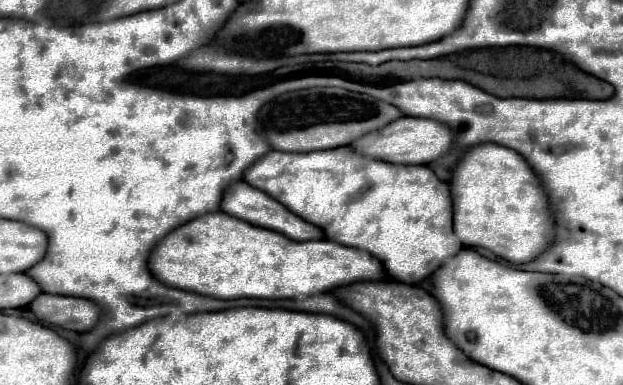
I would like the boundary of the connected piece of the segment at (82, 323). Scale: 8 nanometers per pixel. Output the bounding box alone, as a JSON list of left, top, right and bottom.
[29,292,99,332]

